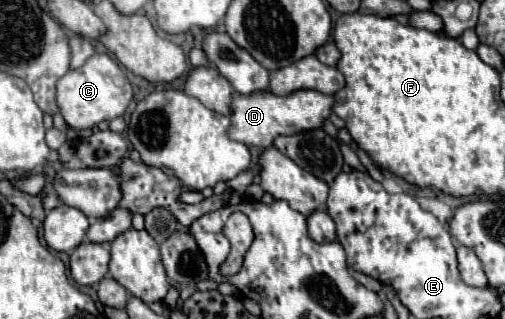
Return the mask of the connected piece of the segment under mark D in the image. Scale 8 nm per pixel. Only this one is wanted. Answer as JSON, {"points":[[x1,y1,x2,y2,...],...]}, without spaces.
{"points":[[269,90,259,94,239,94,235,92,235,102,231,102,231,126,227,128,229,138,243,142,247,146,267,148,273,144,279,134,297,134,311,128,321,128,323,120,331,114,333,96,327,96,317,90,295,90,287,96,275,96]]}

